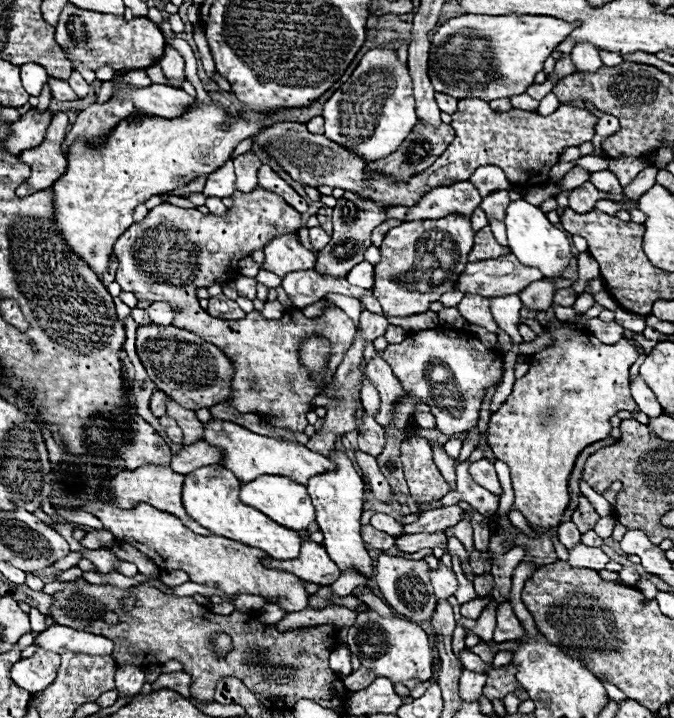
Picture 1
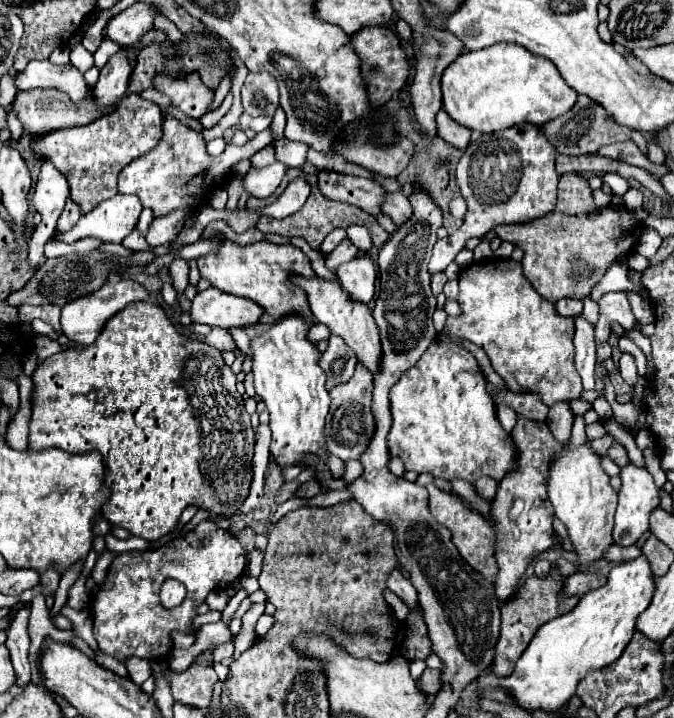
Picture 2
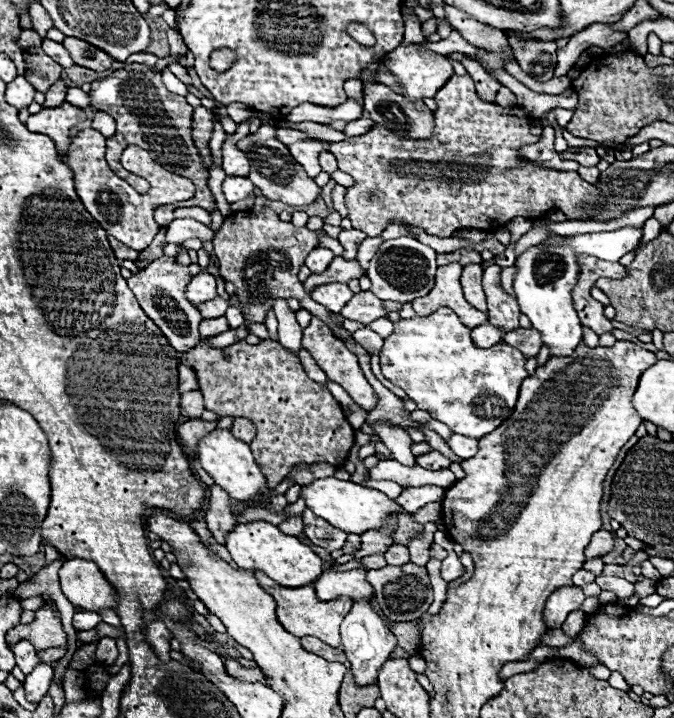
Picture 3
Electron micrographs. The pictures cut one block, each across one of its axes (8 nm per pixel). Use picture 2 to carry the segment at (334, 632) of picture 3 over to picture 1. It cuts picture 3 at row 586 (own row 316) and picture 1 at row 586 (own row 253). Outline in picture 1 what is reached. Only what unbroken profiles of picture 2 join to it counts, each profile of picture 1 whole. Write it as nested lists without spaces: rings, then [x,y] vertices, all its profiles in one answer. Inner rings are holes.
[[[88,502],[78,510],[96,516],[104,524],[104,528],[114,534],[118,542],[138,548],[162,570],[184,570],[194,582],[222,588],[226,594],[232,596],[258,594],[266,598],[266,602],[278,602],[286,612],[298,612],[306,608],[308,594],[302,586],[302,580],[290,576],[290,572],[262,566],[260,558],[266,558],[266,552],[258,548],[226,540],[224,536],[194,534],[176,516],[160,512],[144,502],[138,502],[130,510],[116,508],[110,502]]]

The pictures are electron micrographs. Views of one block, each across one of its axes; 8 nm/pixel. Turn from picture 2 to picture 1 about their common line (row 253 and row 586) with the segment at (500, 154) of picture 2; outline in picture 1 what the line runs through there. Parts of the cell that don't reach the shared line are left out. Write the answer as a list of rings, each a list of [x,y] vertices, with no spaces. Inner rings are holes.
[[[442,564],[430,572],[430,578],[432,578],[434,594],[438,600],[444,600],[448,596],[454,595],[456,588],[458,588],[458,578],[456,578],[454,570],[446,568]]]

